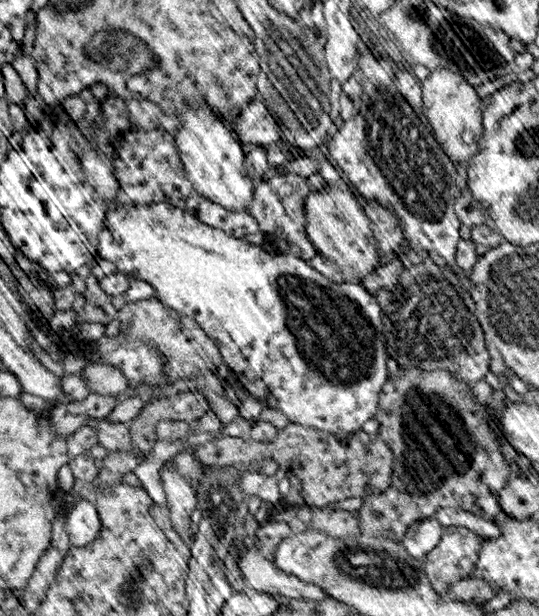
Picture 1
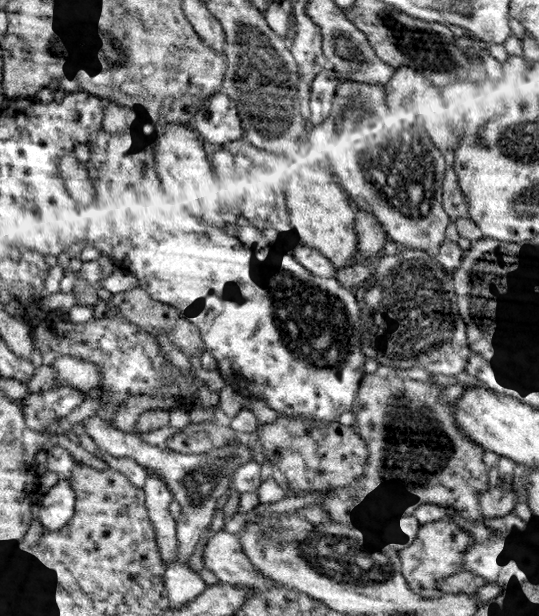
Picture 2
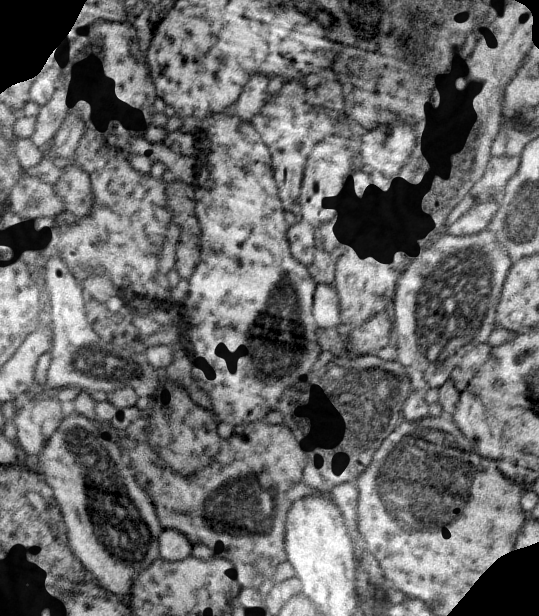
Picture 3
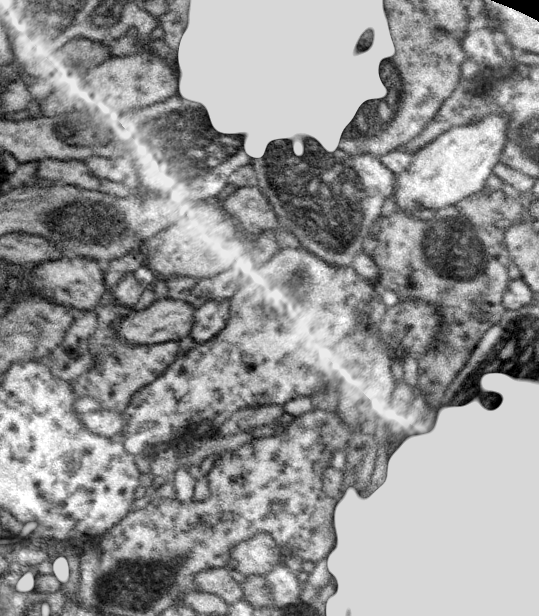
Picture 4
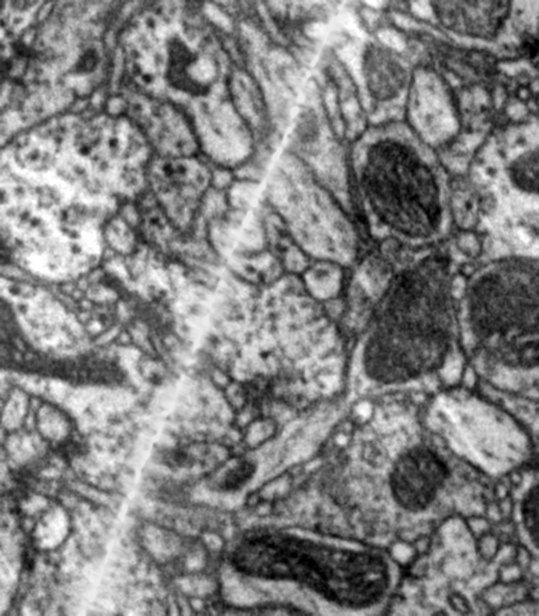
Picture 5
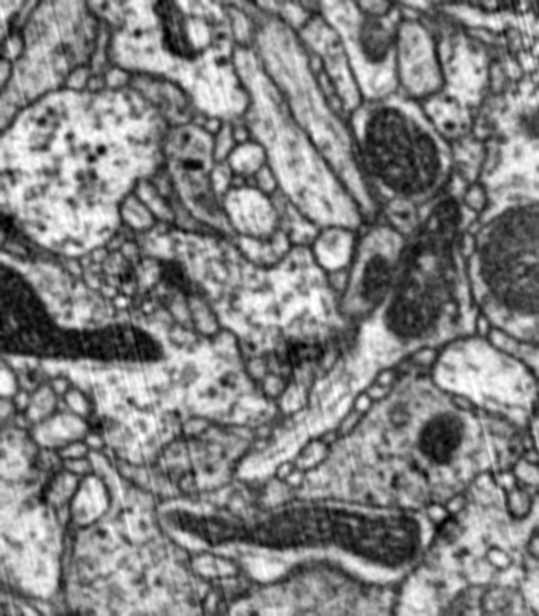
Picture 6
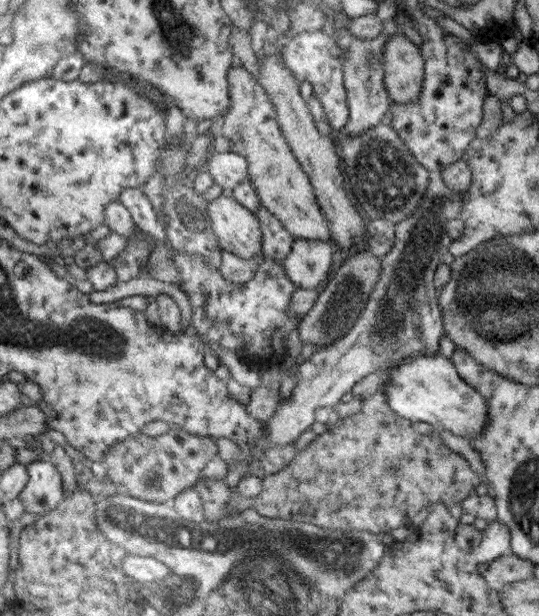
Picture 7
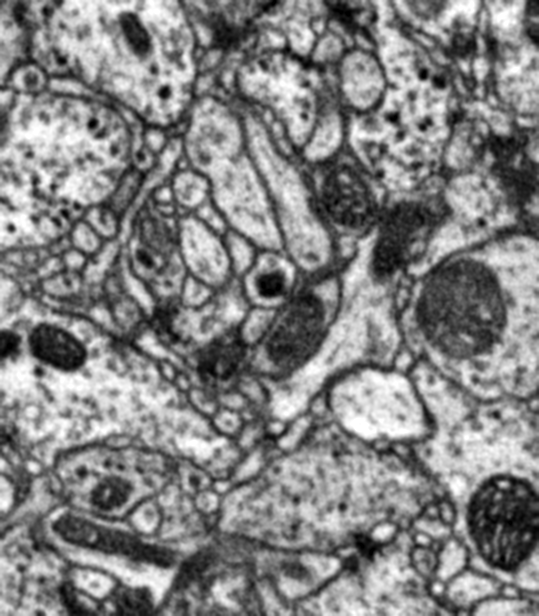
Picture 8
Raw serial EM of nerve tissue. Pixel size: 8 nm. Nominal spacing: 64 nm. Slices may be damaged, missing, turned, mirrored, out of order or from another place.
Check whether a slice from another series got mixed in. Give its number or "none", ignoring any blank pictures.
none

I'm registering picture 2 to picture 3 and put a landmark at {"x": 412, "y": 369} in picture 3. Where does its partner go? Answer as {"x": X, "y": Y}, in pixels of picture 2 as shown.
{"x": 419, "y": 236}

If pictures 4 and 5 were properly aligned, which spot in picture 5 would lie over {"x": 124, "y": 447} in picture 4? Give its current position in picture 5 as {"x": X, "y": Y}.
{"x": 100, "y": 255}

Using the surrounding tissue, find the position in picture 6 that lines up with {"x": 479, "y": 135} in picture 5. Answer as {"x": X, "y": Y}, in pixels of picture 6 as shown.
{"x": 473, "y": 89}

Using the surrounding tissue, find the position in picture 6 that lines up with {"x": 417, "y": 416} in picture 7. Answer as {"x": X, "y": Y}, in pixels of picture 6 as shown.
{"x": 456, "y": 391}

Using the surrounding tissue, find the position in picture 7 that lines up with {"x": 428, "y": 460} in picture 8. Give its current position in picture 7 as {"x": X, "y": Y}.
{"x": 470, "y": 442}

